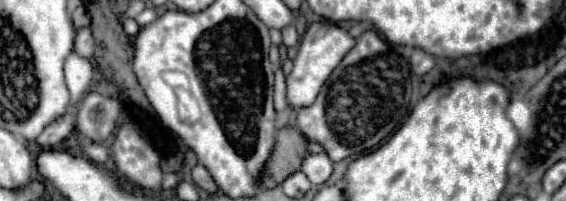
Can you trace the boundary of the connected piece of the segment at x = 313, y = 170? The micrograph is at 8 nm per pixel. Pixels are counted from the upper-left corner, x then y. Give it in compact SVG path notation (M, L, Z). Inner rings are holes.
M308 153L304 163L302 163L302 169L300 169L314 185L322 185L328 181L330 173L332 173L332 161L326 153Z

